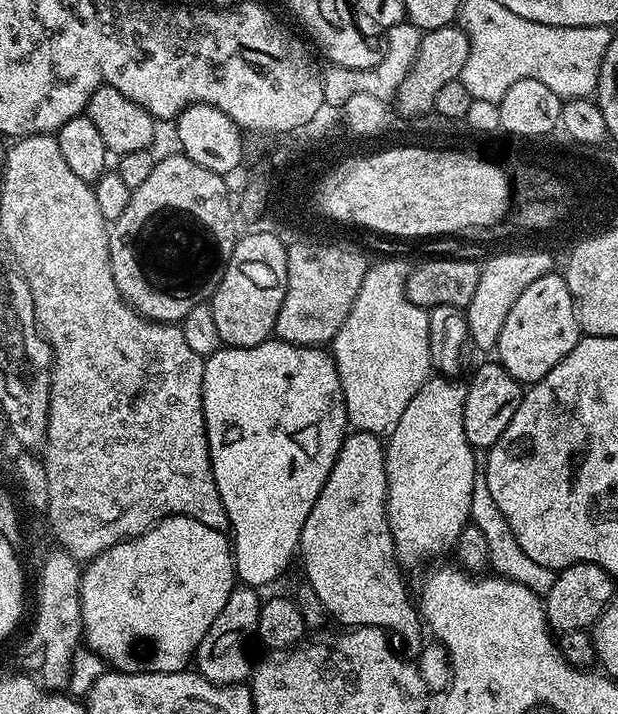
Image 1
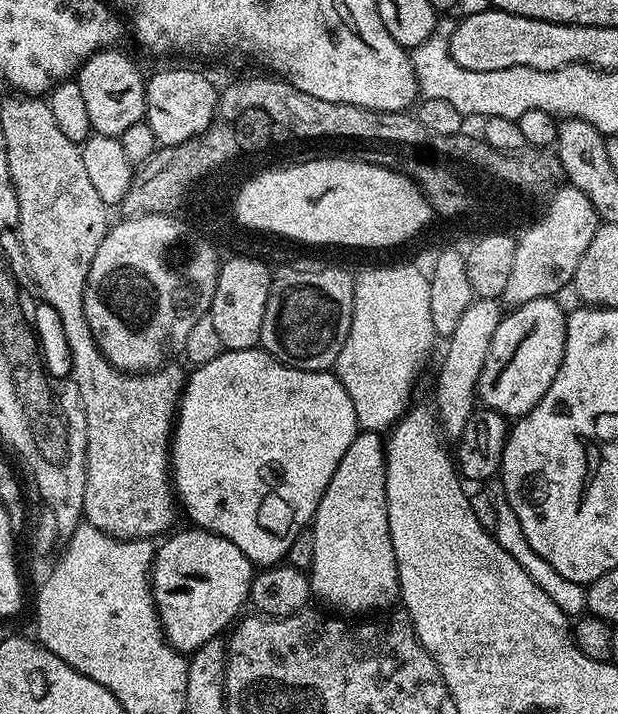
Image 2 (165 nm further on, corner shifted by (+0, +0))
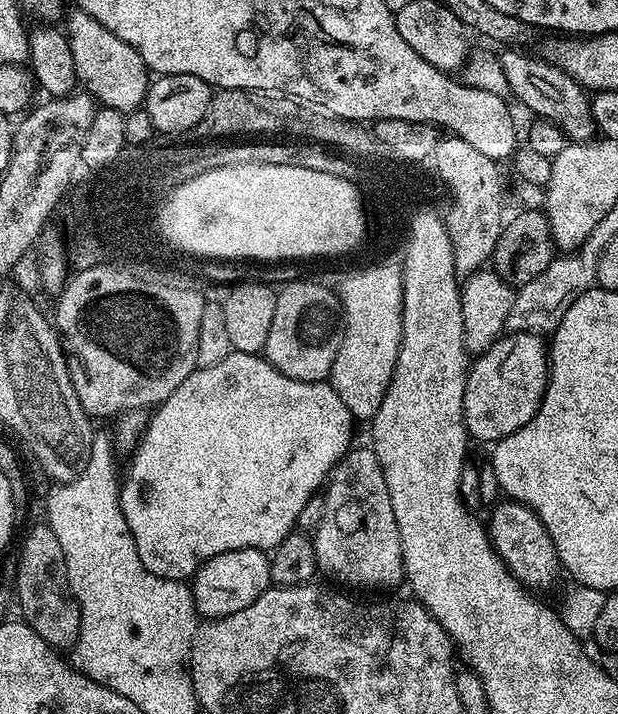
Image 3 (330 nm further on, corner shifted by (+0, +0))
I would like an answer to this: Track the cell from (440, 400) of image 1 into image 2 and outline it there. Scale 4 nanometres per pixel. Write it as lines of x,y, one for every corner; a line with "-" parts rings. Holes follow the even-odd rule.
474,298
462,312
452,336
447,337
448,349
444,352
444,361
440,364
440,373
436,376
436,404
434,416
440,431
452,442
459,441
462,430
478,404
478,389
482,366
490,354
490,342
494,330
498,330
502,319
502,304
496,298

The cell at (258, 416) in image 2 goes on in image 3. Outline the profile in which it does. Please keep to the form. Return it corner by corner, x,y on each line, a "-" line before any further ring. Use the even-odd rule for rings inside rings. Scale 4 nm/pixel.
232,351
214,366
197,367
196,371
188,375
186,382
182,382
182,386
178,386
178,390
174,390
170,398
161,402
151,415
147,417
140,441
130,453
132,461
128,464
128,473
125,476
123,473
119,481
120,509
126,518
126,526
130,526
130,534
134,538
138,558
142,558
142,566
146,566
150,574
158,574
167,580
187,581
196,575
205,562
223,552
243,548
277,548
282,538
286,538
296,528
296,519
302,506
306,506
306,502
310,502
310,498
321,491
332,469
354,444
352,411
346,402
342,402
342,398
338,398
331,383
324,380
295,380
279,372
263,355
250,352

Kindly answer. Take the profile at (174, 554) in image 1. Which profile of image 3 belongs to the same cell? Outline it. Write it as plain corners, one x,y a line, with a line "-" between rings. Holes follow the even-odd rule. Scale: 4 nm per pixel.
243,548
218,554
205,562
190,580
197,613
209,620
220,620
238,610
246,610
246,606
258,599
271,584
270,556
259,548

